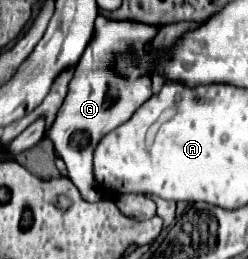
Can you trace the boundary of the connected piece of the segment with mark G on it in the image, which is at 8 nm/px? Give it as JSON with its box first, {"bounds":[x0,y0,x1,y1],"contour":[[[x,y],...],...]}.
{"bounds":[46,16,158,202],"contour":[[[98,16],[94,22],[94,34],[88,42],[80,62],[74,68],[74,76],[68,84],[68,94],[64,104],[60,106],[56,120],[46,130],[46,138],[52,140],[56,152],[66,162],[70,176],[74,176],[74,184],[84,194],[84,200],[96,202],[102,200],[104,194],[94,184],[92,176],[92,152],[100,138],[120,124],[124,124],[138,106],[142,106],[152,96],[152,76],[150,72],[142,72],[140,68],[132,68],[130,76],[118,72],[120,56],[128,54],[128,50],[138,50],[140,46],[152,42],[158,34],[158,26],[148,24],[130,24],[116,22],[104,16]]]}

